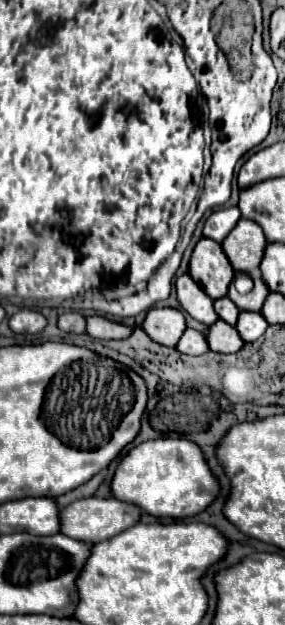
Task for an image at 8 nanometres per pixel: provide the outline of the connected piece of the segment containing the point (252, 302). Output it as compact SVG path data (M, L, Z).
M253 270L249 276L251 276L253 282L255 282L255 286L253 286L253 290L251 290L249 294L239 294L239 292L233 288L233 284L231 284L227 296L231 298L231 302L235 302L235 306L239 306L239 310L261 312L261 306L263 306L263 302L265 302L265 298L267 298L269 290L267 290L265 282L261 280L261 272L259 272L259 270Z

